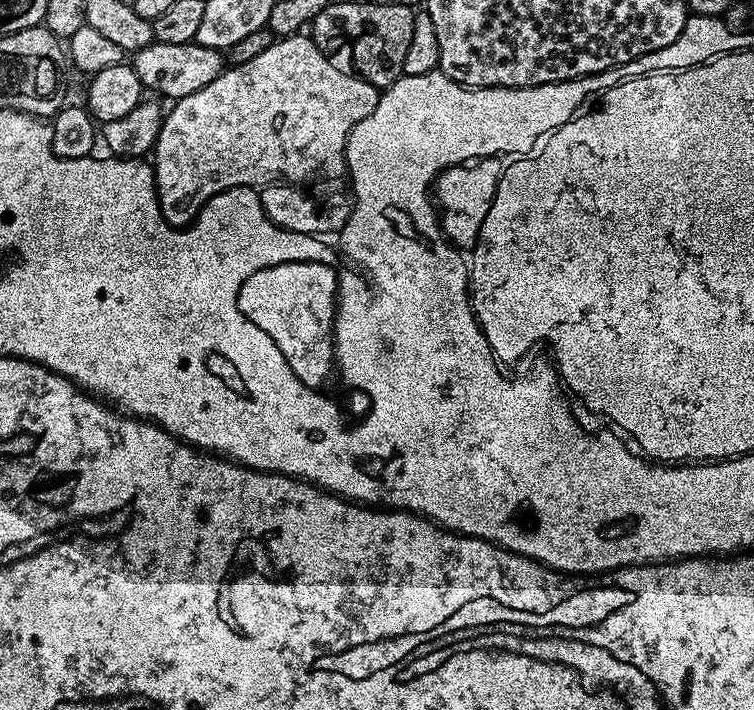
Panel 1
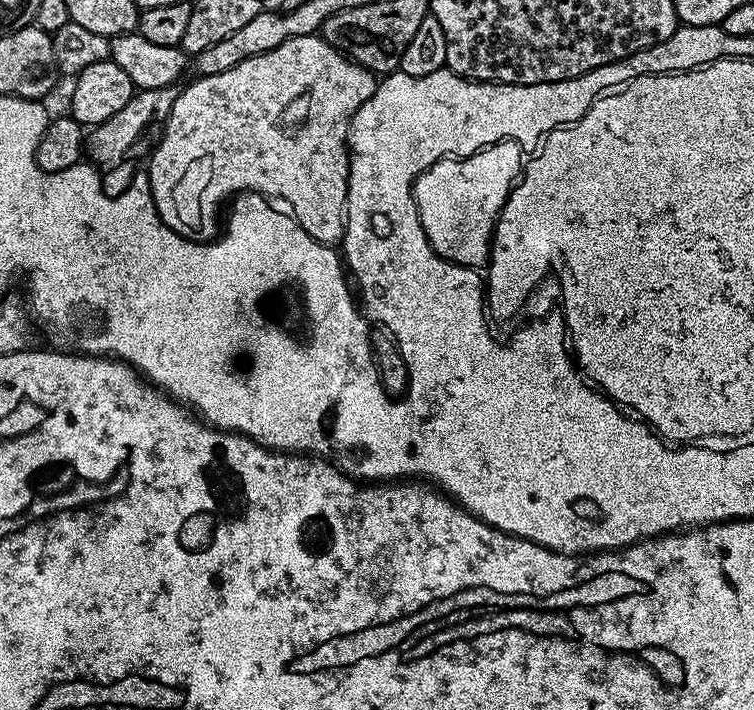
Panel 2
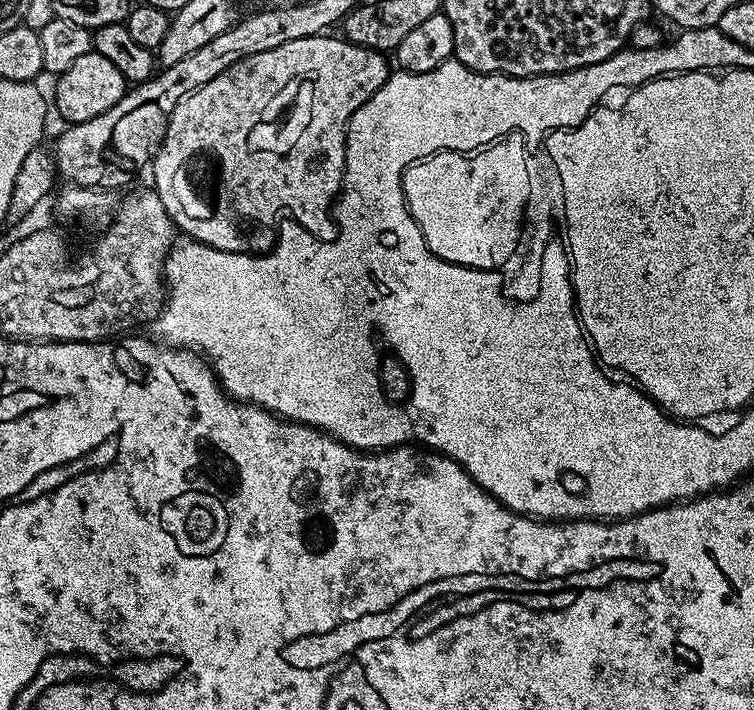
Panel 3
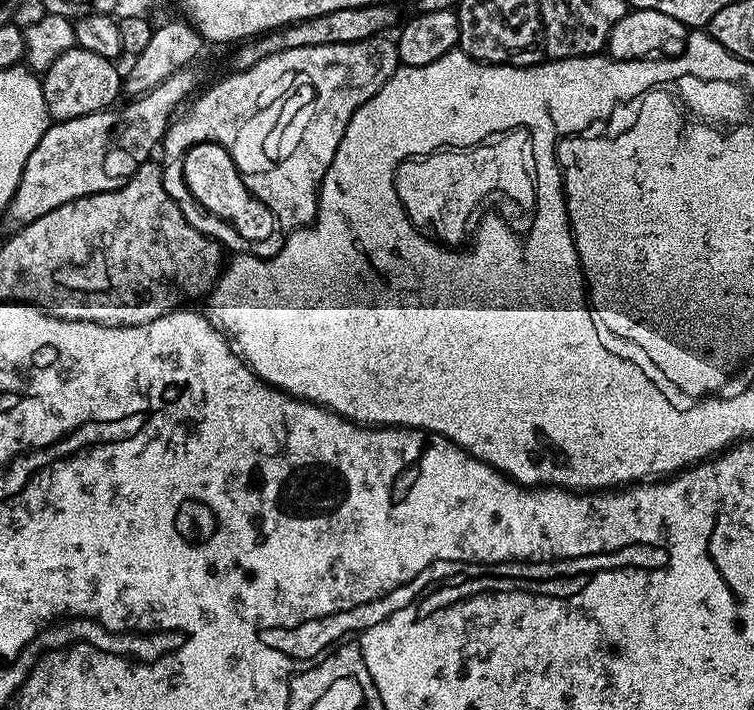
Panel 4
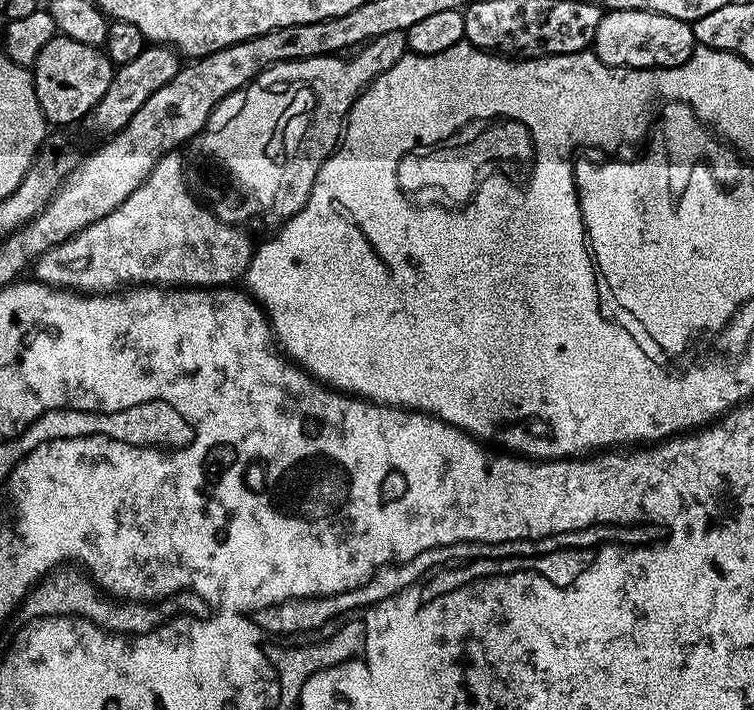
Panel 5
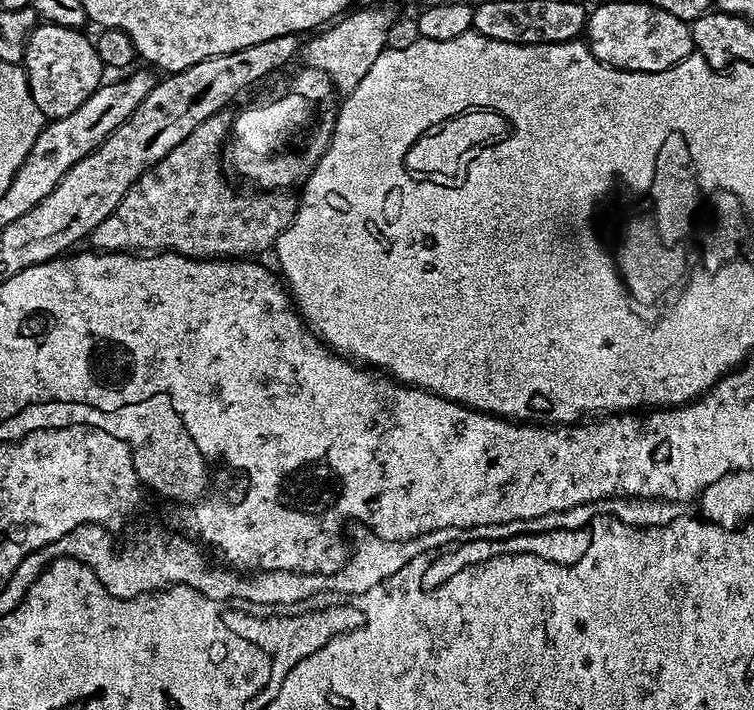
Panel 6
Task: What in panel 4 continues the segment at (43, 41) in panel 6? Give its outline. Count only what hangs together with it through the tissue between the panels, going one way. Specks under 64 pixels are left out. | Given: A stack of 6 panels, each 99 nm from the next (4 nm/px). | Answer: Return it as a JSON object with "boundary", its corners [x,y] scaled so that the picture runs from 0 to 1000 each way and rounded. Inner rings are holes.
{"boundary":[[[99,66],[88,70],[88,76],[82,76],[82,82],[77,82],[77,87],[72,87],[72,93],[66,93],[66,99],[61,99],[56,104],[58,137],[65,165],[70,170],[92,169],[147,154],[153,148],[149,145],[156,138],[160,139],[162,135],[162,101],[154,94],[155,92],[150,86],[134,82],[131,76],[119,76],[119,70],[113,68]]]}

